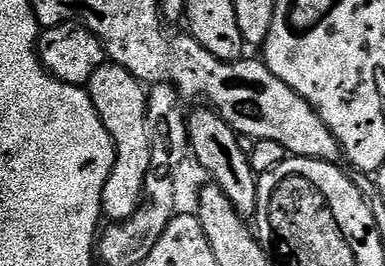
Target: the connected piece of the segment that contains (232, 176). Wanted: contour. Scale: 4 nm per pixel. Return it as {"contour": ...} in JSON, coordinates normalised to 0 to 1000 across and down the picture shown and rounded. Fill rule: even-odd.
{"contour":[[[543,398],[514,402],[525,406],[509,410],[504,425],[496,417],[483,459],[483,485],[494,508],[491,568],[501,598],[504,586],[514,598],[517,624],[545,658],[551,688],[571,699],[582,729],[592,729],[592,759],[613,774],[618,801],[631,820],[657,816],[670,793],[670,665],[649,620],[642,560],[608,477],[582,459],[569,421],[558,421]]]}

